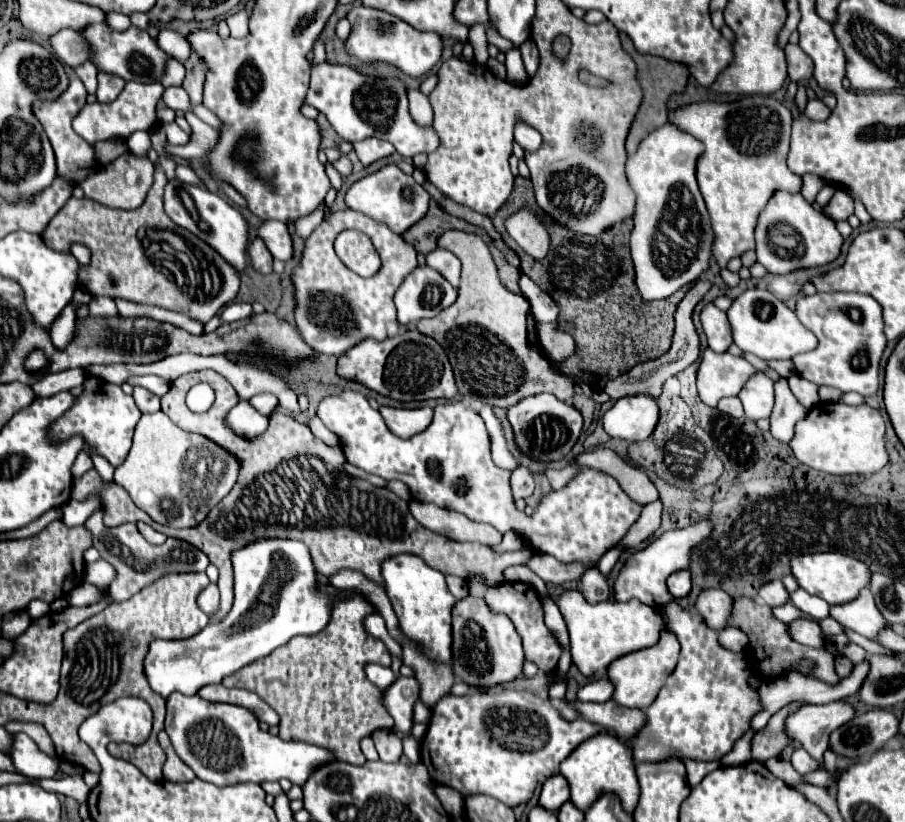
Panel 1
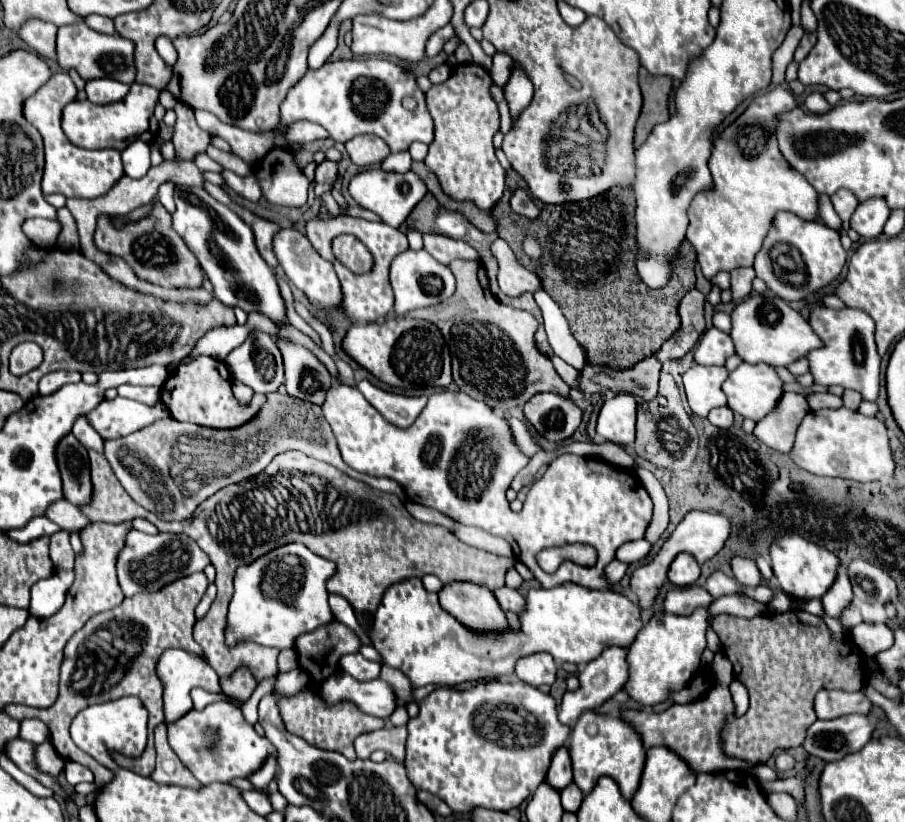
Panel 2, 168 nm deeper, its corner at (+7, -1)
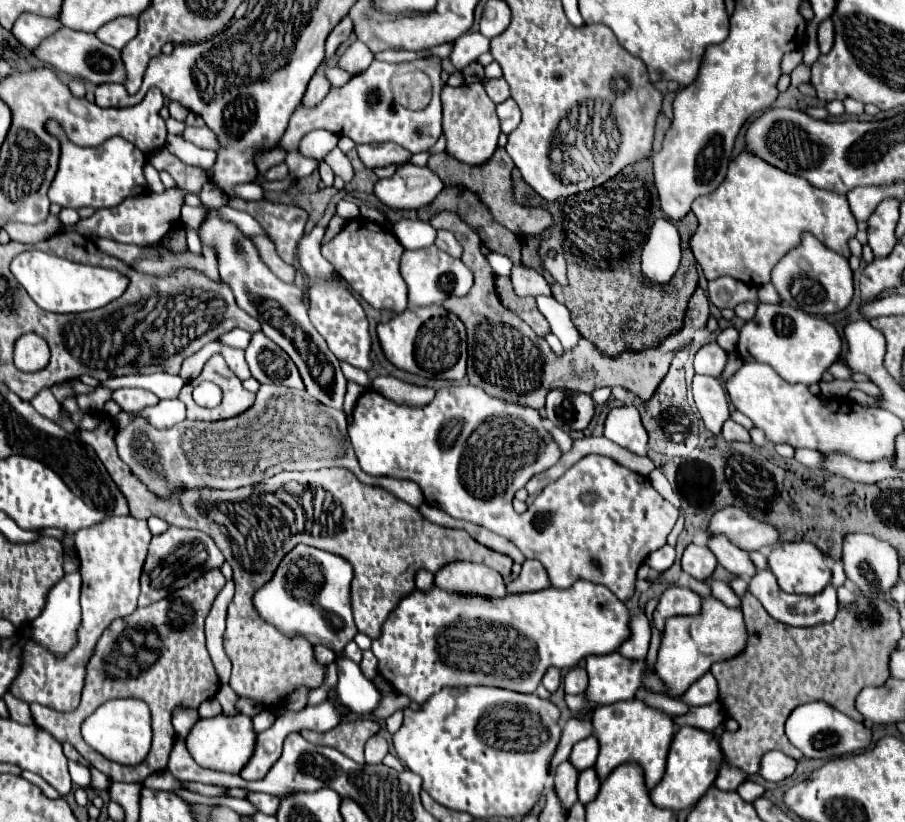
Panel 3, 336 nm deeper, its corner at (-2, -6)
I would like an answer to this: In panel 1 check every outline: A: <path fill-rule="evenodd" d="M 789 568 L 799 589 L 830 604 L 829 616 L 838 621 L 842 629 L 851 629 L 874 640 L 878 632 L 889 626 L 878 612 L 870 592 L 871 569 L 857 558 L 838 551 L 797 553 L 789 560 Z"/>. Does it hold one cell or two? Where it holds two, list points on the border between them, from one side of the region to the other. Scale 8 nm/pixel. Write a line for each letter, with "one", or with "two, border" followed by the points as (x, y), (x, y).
A: two, border (868, 588), (863, 587), (850, 600), (830, 606)

